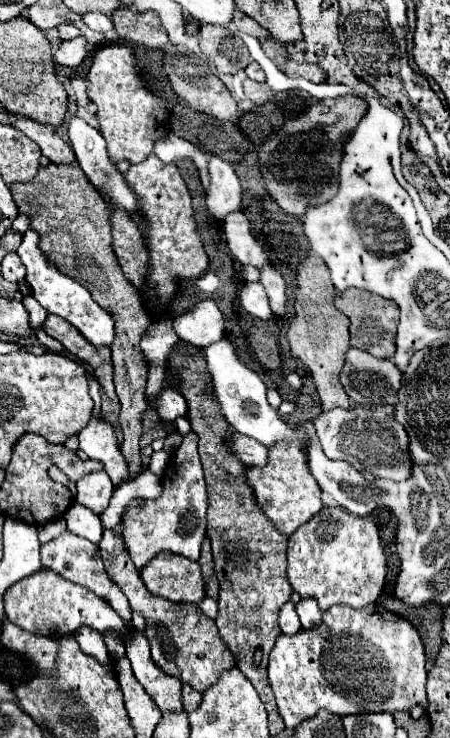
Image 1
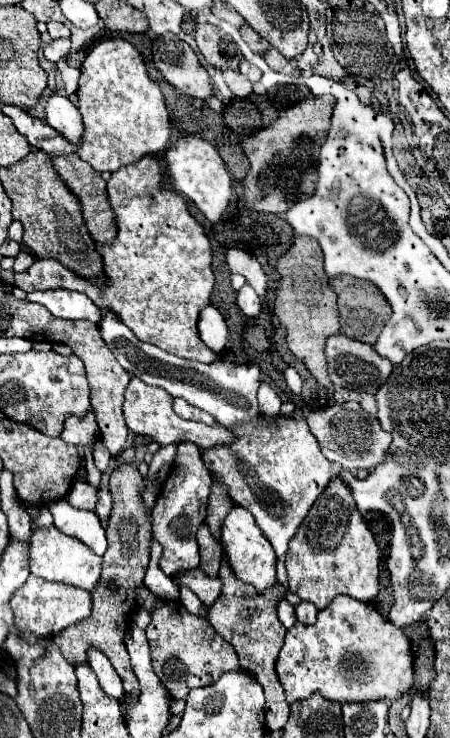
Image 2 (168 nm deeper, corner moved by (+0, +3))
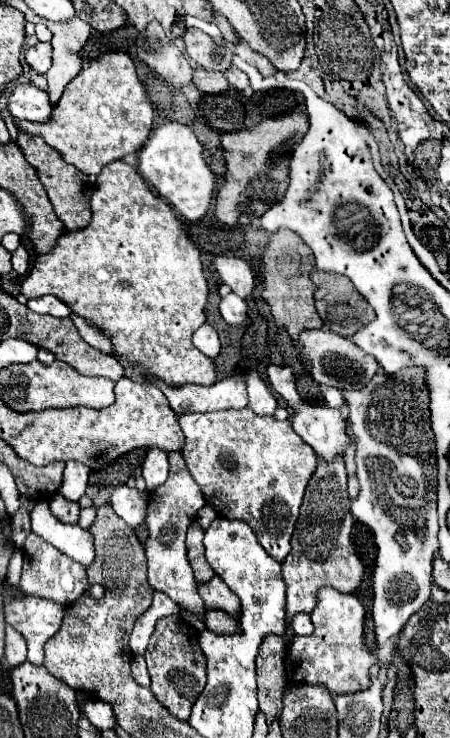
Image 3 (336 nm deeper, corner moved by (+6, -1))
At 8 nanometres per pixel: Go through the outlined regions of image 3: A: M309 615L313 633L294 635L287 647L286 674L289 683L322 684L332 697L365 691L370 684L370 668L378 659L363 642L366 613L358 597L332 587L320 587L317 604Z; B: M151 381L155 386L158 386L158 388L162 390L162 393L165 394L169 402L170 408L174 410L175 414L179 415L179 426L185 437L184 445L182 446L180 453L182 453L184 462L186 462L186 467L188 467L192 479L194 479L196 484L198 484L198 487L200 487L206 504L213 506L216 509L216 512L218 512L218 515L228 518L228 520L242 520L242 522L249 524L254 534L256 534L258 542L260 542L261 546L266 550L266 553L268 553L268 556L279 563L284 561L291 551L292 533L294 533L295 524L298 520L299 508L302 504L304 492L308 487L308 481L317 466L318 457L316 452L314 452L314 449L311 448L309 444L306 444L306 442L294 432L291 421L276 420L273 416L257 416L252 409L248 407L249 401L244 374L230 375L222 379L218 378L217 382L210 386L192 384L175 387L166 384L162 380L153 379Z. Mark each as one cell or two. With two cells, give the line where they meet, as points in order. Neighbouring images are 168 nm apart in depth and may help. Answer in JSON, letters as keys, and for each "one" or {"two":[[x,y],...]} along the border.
{"A":"one","B":{"two":[[247,405],[240,408],[229,407],[210,412],[189,412],[179,415]]}}

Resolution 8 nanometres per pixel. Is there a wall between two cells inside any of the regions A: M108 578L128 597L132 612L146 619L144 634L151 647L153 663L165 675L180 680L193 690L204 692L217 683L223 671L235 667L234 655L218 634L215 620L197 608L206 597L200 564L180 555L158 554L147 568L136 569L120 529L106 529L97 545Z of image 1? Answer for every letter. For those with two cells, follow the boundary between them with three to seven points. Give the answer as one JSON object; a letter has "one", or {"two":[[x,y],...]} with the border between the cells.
{"A":{"two":[[140,571],[141,581],[153,594],[163,596],[169,600],[196,604]]}}

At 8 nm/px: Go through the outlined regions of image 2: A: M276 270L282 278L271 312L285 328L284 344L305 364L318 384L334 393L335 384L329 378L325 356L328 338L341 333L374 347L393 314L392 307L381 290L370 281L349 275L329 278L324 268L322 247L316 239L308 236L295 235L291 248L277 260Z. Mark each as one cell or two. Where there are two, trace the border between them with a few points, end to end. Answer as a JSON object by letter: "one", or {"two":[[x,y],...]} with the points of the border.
{"A":{"two":[[329,278],[328,285],[336,295],[340,332]]}}

